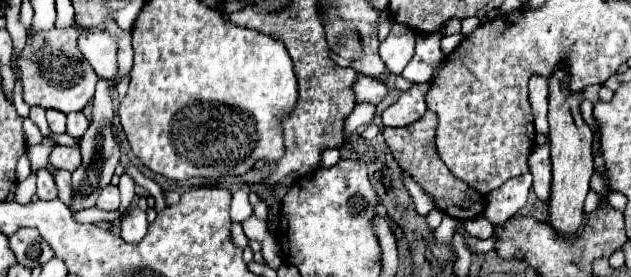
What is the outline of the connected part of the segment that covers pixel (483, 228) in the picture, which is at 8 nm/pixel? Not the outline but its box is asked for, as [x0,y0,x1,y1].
[464,216,494,240]

